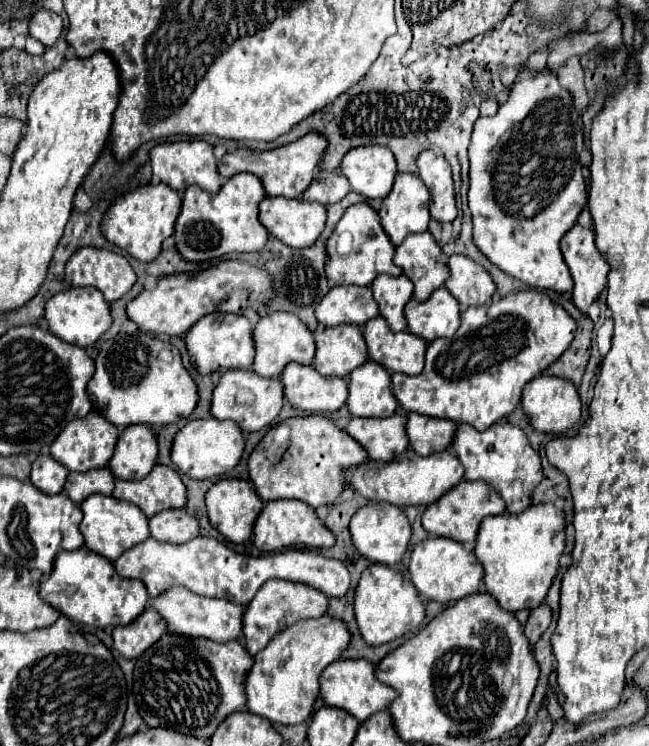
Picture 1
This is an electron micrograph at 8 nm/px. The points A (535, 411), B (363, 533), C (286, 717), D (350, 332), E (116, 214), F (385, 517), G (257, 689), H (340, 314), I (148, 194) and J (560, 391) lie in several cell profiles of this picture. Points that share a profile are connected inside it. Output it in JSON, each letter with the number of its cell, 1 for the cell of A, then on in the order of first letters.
{"A":1,"B":2,"C":3,"D":4,"E":5,"F":2,"G":3,"H":6,"I":5,"J":1}

